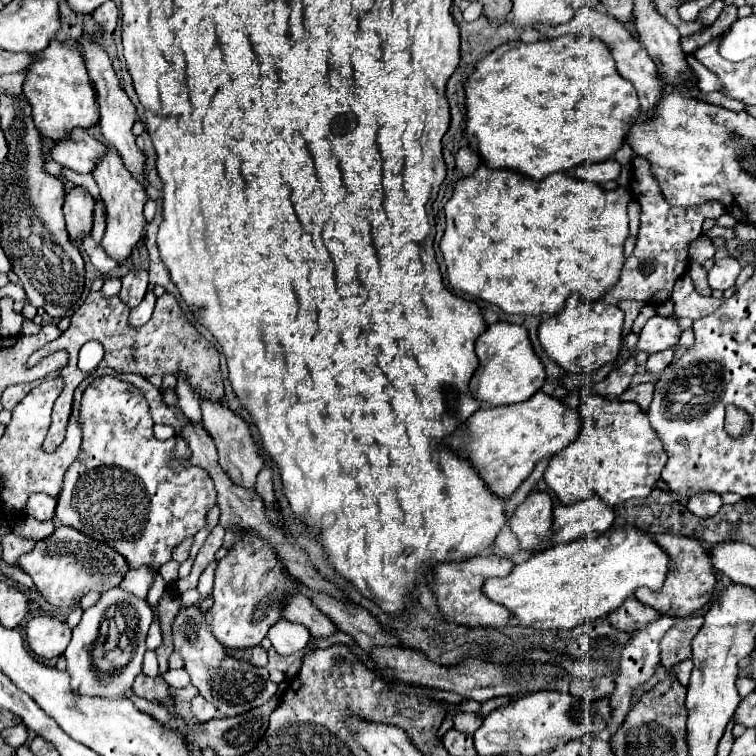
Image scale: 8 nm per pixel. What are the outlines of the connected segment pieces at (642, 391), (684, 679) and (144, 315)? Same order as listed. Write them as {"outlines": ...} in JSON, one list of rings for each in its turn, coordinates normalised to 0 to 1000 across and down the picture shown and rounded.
{"outlines":[[[[851,507],[828,516],[819,528],[821,530],[840,532],[845,538],[854,544],[864,528],[866,513],[864,507]]],[[[903,873],[903,876],[898,876],[898,878],[893,881],[893,894],[896,894],[896,899],[898,899],[903,907],[911,905],[914,886],[917,886],[917,876],[914,876],[914,873]]],[[[194,386],[192,394],[189,394],[189,399],[187,399],[181,407],[173,410],[173,415],[171,415],[171,429],[179,431],[179,434],[181,434],[181,431],[189,431],[189,429],[200,421],[202,407],[205,407],[205,389],[202,389],[202,386]]]]}

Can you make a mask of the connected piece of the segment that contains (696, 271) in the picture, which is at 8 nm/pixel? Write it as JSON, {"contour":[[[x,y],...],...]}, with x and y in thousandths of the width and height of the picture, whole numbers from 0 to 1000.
{"contour":[[[914,349],[911,352],[911,365],[919,376],[919,384],[927,389],[927,392],[940,392],[940,381],[935,376],[935,360],[925,352],[925,349]]]}

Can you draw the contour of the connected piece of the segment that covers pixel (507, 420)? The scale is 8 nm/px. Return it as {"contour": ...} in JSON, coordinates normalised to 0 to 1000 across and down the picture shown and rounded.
{"contour":[[[713,516],[705,526],[687,534],[634,540],[618,556],[618,579],[604,571],[604,577],[594,577],[591,585],[610,601],[618,601],[649,651],[657,656],[676,656],[681,646],[705,624],[710,611],[750,593],[769,574],[769,566],[771,550],[763,542]]]}

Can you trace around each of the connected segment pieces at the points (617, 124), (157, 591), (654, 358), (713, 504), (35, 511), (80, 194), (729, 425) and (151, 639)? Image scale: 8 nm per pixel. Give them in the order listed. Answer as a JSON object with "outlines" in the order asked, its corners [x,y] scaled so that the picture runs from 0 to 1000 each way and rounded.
{"outlines":[[[[742,48],[705,58],[689,53],[663,58],[631,82],[628,95],[615,108],[615,146],[615,180],[644,220],[689,225],[689,230],[705,238],[718,238],[734,228],[753,228],[766,220],[761,230],[787,243],[819,235],[821,217],[811,212],[811,206],[824,193],[835,164],[840,164],[848,151],[840,114],[821,103],[813,93],[808,66],[784,48]]],[[[208,759],[208,762],[205,762],[205,770],[202,770],[202,775],[200,775],[197,786],[194,786],[194,796],[197,796],[200,804],[202,804],[205,810],[208,810],[208,802],[210,802],[210,794],[213,794],[216,783],[218,783],[218,770],[216,770],[213,759]]],[[[885,460],[885,463],[877,463],[877,466],[861,468],[853,484],[856,484],[858,492],[869,492],[869,495],[874,495],[874,492],[888,481],[888,476],[890,476],[890,463]]],[[[919,653],[919,659],[911,659],[909,672],[919,680],[919,683],[940,683],[948,680],[954,672],[954,656],[951,653]]],[[[44,653],[36,664],[36,680],[60,690],[60,688],[70,688],[73,685],[73,669],[75,661],[62,656],[62,653]]],[[[107,246],[89,254],[83,280],[86,280],[86,294],[89,294],[89,307],[97,320],[110,320],[110,315],[120,310],[123,270],[126,270],[123,259]]],[[[964,537],[962,553],[959,553],[959,569],[970,577],[983,577],[991,569],[991,548],[980,540]]],[[[205,812],[197,839],[194,839],[194,860],[205,860],[213,852],[213,833],[210,827],[210,815]]]]}

